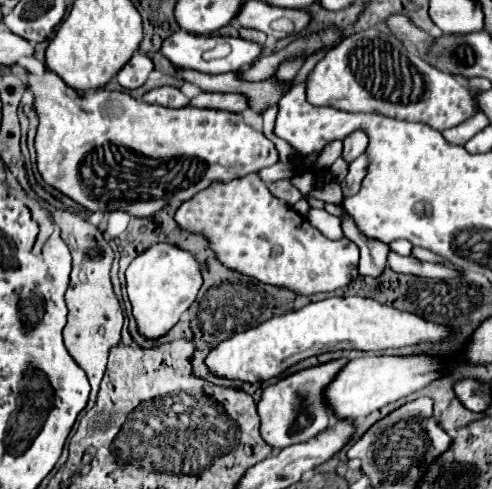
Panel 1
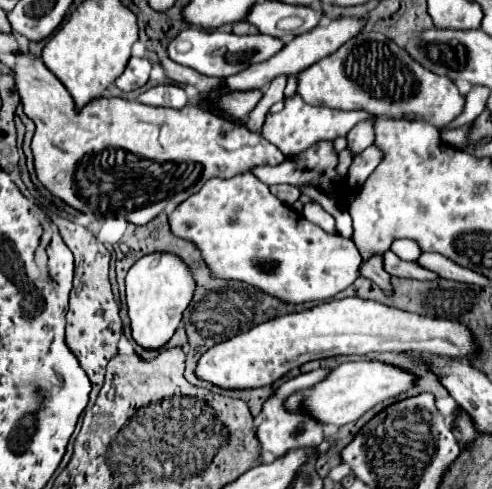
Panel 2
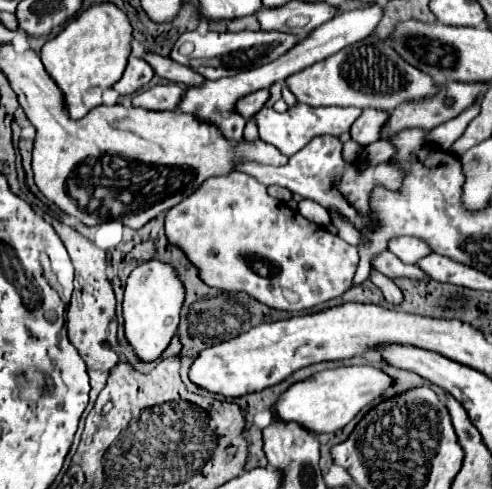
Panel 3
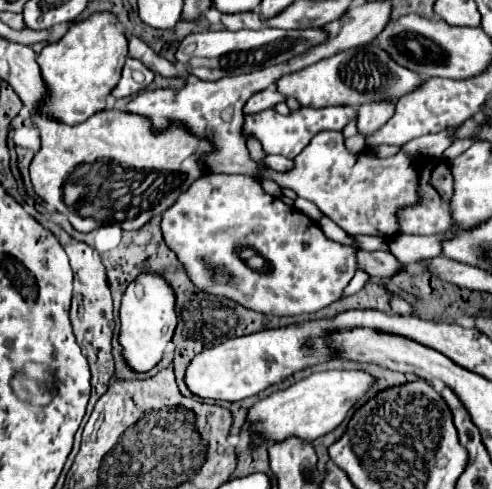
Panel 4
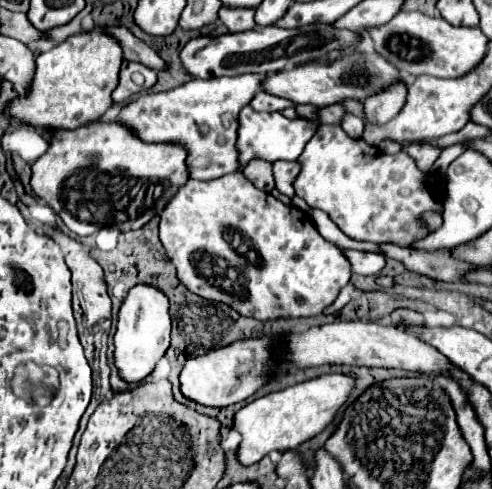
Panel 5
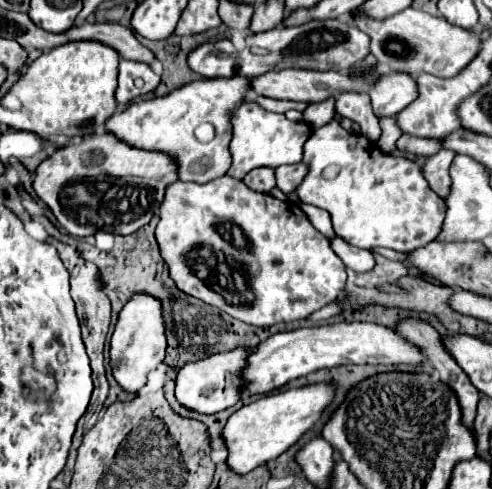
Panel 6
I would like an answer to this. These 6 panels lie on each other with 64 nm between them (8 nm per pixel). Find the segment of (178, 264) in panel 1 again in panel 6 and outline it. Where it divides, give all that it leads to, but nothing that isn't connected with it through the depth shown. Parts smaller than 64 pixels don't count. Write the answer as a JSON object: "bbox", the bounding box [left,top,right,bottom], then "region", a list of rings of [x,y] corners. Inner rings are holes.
{"bbox":[110,294,166,392],"region":[[[148,294],[132,296],[132,300],[122,308],[110,338],[110,368],[114,380],[124,392],[138,392],[146,384],[148,372],[156,370],[156,366],[164,360],[164,350],[166,336],[160,302]]]}

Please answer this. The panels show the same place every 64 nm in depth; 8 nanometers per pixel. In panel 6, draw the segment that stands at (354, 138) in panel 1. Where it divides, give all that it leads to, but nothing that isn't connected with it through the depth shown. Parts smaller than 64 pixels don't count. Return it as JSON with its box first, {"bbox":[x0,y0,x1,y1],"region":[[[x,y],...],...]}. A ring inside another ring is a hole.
{"bbox":[368,72,416,116],"region":[[[402,72],[380,74],[368,90],[368,96],[376,116],[396,116],[416,98],[416,80]]]}

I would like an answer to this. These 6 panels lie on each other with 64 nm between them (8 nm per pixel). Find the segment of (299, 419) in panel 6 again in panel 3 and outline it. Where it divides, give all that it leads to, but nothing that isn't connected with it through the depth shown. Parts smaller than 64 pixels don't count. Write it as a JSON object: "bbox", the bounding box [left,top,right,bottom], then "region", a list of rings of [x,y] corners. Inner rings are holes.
{"bbox":[272,366,390,434],"region":[[[342,366],[334,370],[322,370],[310,378],[296,382],[272,404],[272,412],[282,422],[296,422],[312,434],[336,432],[346,426],[368,402],[382,394],[390,386],[390,378],[372,366]]]}

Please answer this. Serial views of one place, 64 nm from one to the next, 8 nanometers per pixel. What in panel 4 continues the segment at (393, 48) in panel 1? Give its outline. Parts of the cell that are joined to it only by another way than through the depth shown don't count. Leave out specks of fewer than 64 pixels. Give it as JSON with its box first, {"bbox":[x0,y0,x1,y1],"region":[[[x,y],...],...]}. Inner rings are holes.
{"bbox":[276,44,422,108],"region":[[[362,44],[358,48],[350,48],[334,54],[332,58],[320,60],[308,68],[292,72],[276,80],[276,90],[284,96],[296,98],[302,106],[324,108],[336,104],[364,104],[374,100],[398,100],[400,96],[412,92],[420,86],[422,78],[408,68],[398,66],[382,48],[376,44]]]}

